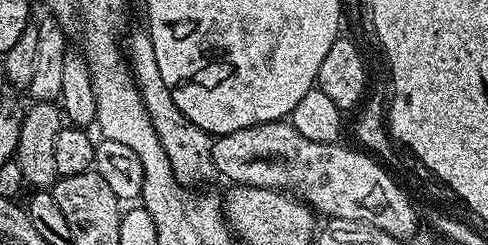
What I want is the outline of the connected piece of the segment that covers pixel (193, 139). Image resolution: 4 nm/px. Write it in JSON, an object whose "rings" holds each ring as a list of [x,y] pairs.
{"rings":[[[142,30],[142,32],[131,34],[130,48],[128,44],[128,63],[131,72],[134,73],[134,82],[142,94],[142,101],[148,110],[152,126],[160,138],[160,146],[164,146],[164,154],[168,154],[168,162],[172,166],[176,178],[186,188],[195,190],[205,189],[205,184],[212,183],[214,179],[218,180],[220,176],[216,166],[213,164],[214,140],[209,132],[200,130],[200,126],[196,126],[190,120],[186,120],[182,111],[176,106],[176,102],[172,102],[172,94],[166,89],[164,82],[160,78],[160,66],[156,66],[156,50],[152,50],[152,38],[149,31]]]}

